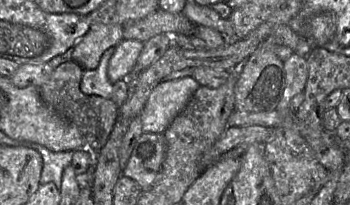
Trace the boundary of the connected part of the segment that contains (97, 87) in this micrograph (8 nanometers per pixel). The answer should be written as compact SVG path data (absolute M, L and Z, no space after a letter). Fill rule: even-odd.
M116 46L109 47L101 56L98 66L94 69L83 69L80 88L87 95L95 94L112 98L114 83L108 77L108 64Z

